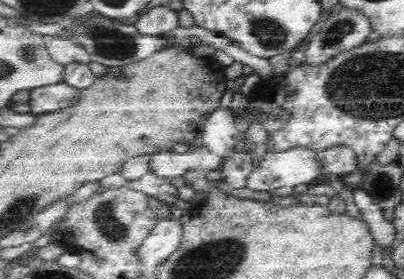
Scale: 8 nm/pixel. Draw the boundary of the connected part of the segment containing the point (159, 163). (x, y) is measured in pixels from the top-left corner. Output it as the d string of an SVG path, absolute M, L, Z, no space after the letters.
M204 146L189 147L184 153L172 150L162 150L152 154L150 171L160 177L174 179L183 177L186 173L201 173L208 175L221 171L223 162L212 155Z

